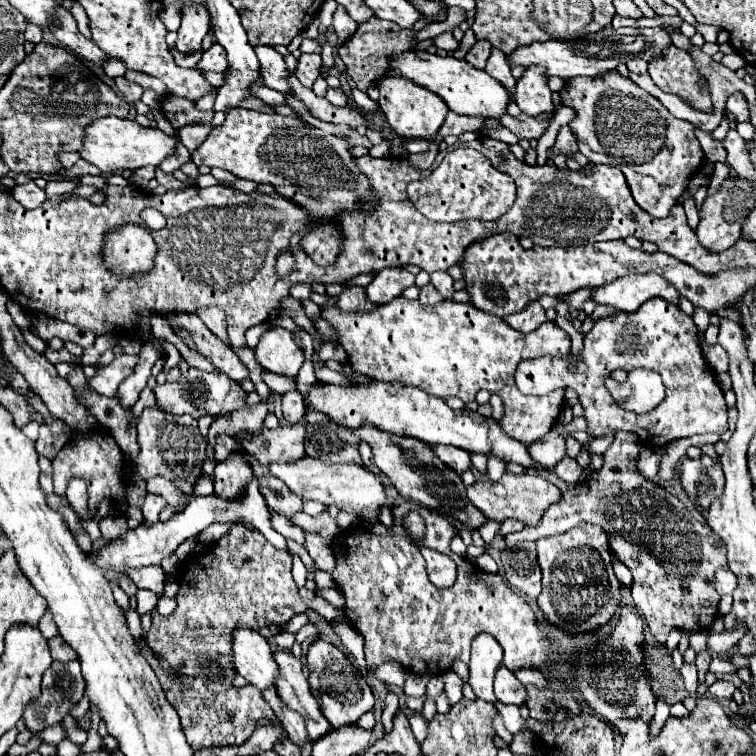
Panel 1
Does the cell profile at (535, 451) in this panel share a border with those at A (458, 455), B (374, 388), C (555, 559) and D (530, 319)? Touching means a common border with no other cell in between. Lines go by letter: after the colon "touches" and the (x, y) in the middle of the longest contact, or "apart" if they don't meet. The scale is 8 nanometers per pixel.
A: apart
B: touches (534, 460)
C: apart
D: apart

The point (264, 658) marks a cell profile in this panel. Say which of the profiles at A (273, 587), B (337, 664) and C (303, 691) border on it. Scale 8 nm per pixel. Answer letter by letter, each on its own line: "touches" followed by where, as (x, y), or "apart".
A: touches (230, 643)
B: apart
C: touches (276, 664)

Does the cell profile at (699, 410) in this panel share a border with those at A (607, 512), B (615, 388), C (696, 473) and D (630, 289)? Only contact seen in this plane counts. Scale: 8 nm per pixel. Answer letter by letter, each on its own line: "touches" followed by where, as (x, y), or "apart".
A: touches (632, 432)
B: touches (629, 410)
C: apart
D: touches (648, 300)

